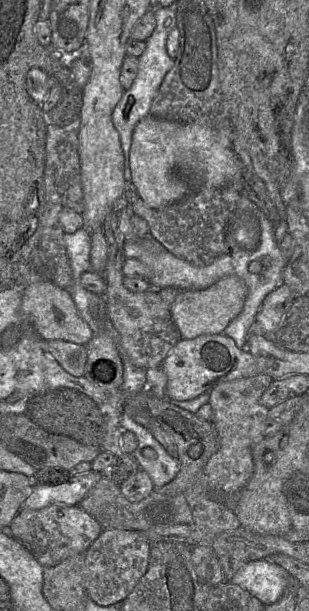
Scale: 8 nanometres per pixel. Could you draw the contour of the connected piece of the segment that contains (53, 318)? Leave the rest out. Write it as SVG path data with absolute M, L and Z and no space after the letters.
M51 281L35 282L23 288L21 312L43 340L64 340L86 346L94 335L80 317L69 290L57 287Z

